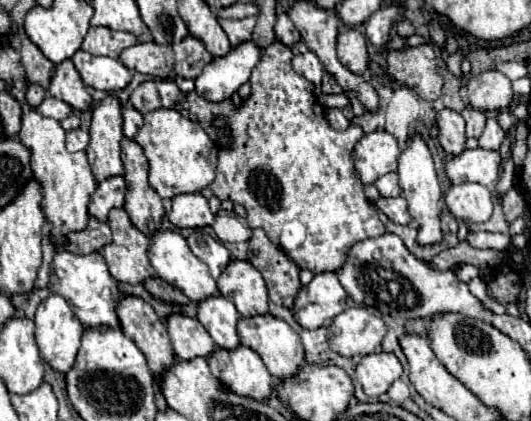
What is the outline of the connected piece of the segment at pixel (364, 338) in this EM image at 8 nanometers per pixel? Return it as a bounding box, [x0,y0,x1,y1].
[329,306,385,358]

